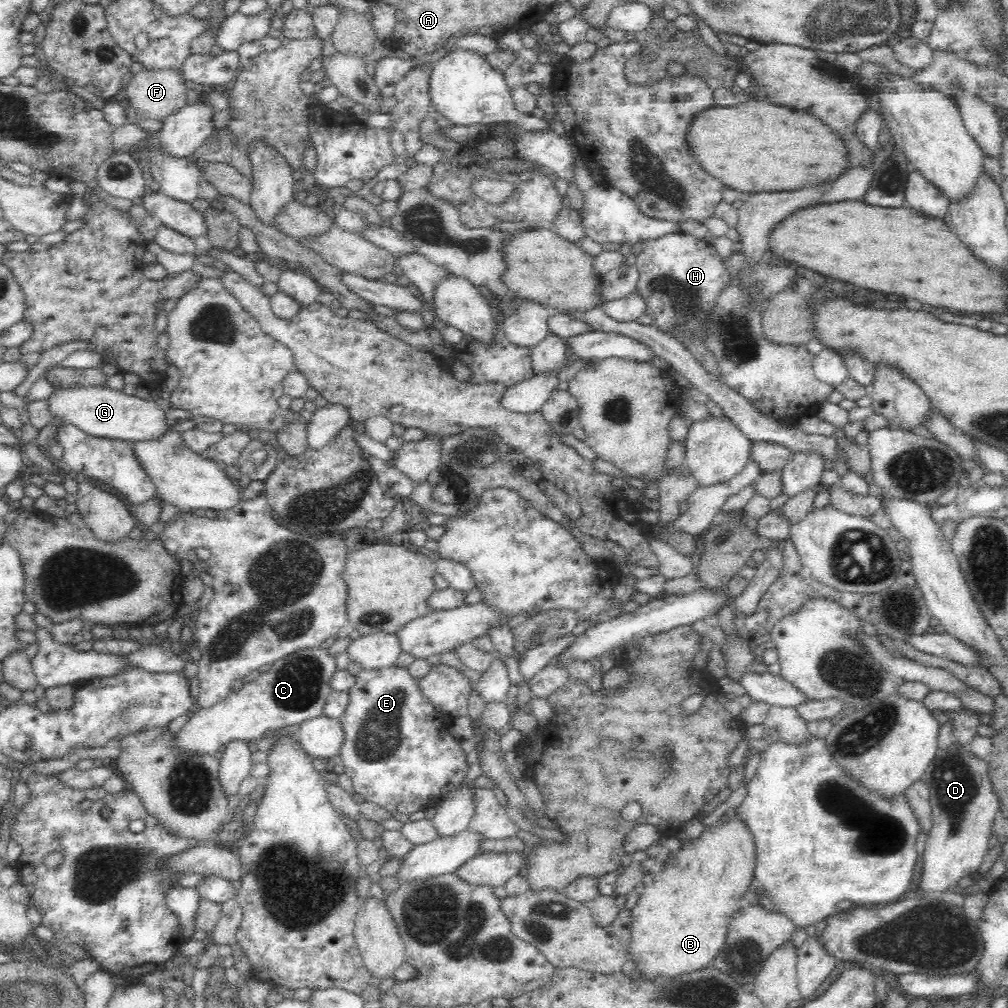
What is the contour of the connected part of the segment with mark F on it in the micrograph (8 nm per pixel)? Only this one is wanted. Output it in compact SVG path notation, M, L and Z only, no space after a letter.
M143 68L140 72L131 75L127 83L124 90L135 105L134 109L127 112L130 119L164 121L166 117L188 103L187 94L191 85L188 84L181 70L175 68Z

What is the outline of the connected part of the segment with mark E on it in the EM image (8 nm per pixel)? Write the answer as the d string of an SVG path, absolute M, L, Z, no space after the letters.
M409 668L363 669L340 720L346 740L338 755L353 782L355 796L393 814L436 808L465 783L472 768L462 740L450 733L452 718L436 708Z

